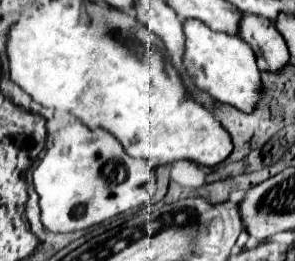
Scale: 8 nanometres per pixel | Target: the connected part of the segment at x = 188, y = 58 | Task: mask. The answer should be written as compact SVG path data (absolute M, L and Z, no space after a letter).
M185 19L183 33L185 33L183 67L187 69L187 75L191 77L195 87L207 91L209 95L213 95L223 103L229 103L241 111L251 113L261 93L259 69L251 47L239 35L213 31L209 25L197 19Z

